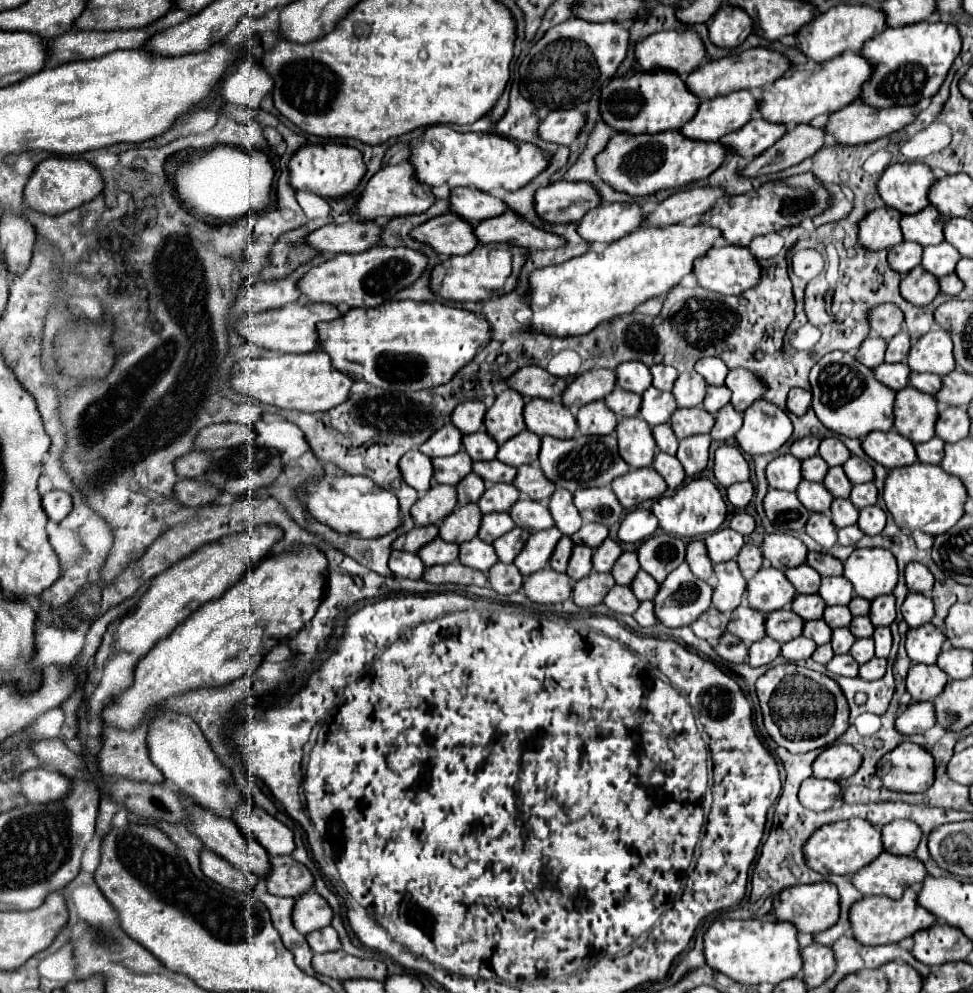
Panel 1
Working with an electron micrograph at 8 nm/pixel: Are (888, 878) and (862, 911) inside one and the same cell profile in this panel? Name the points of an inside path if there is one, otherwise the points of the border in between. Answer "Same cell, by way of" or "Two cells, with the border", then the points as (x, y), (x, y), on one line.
Two cells, with the border (864, 897), (880, 896), (899, 899), (903, 897), (904, 891), (909, 886), (917, 887)

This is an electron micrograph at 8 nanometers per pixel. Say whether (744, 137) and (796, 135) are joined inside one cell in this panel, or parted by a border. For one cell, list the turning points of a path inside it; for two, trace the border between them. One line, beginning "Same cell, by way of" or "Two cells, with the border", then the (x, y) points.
Two cells, with the border (747, 163), (760, 156), (765, 150), (768, 150), (773, 144), (776, 144), (783, 138), (787, 133), (788, 127)

